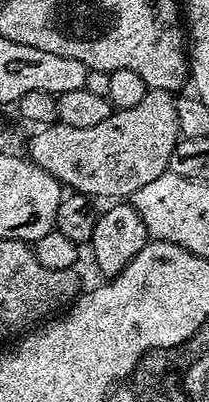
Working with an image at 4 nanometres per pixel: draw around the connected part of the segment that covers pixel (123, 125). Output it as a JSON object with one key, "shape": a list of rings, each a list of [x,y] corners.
{"shape":[[[150,88],[136,106],[116,109],[99,126],[76,128],[54,122],[34,132],[28,159],[60,180],[66,189],[90,198],[131,198],[147,182],[155,182],[169,171],[171,150],[182,139],[174,93],[158,88]]]}

